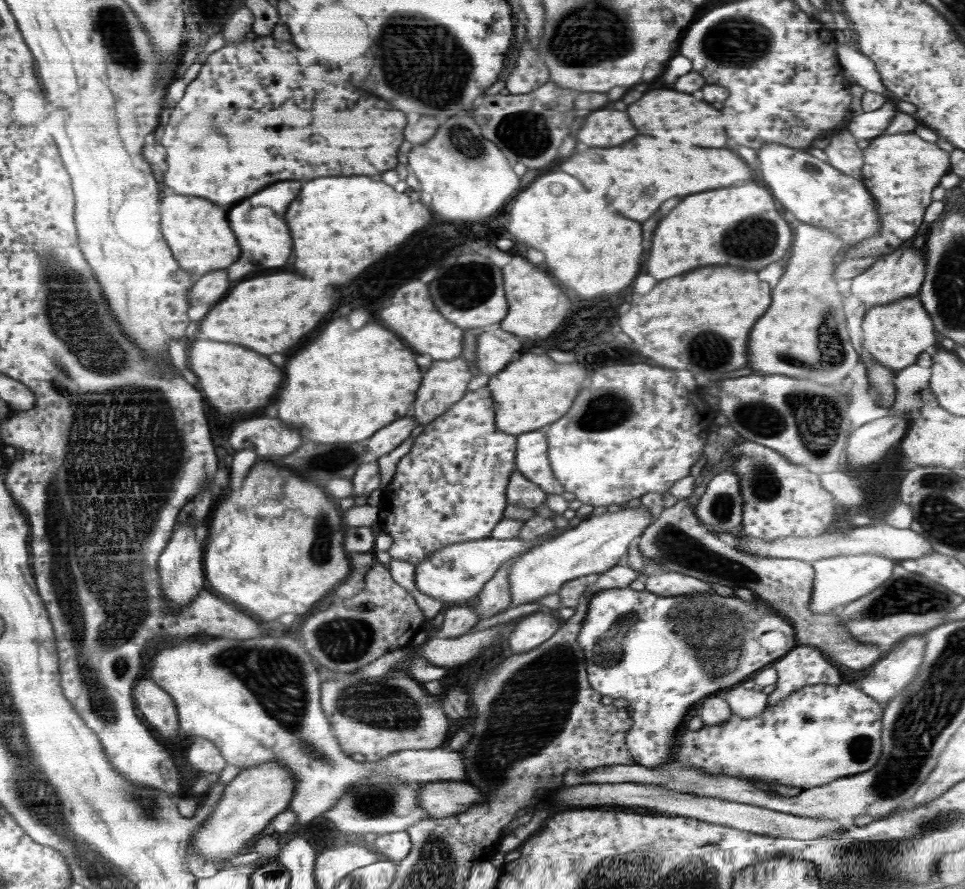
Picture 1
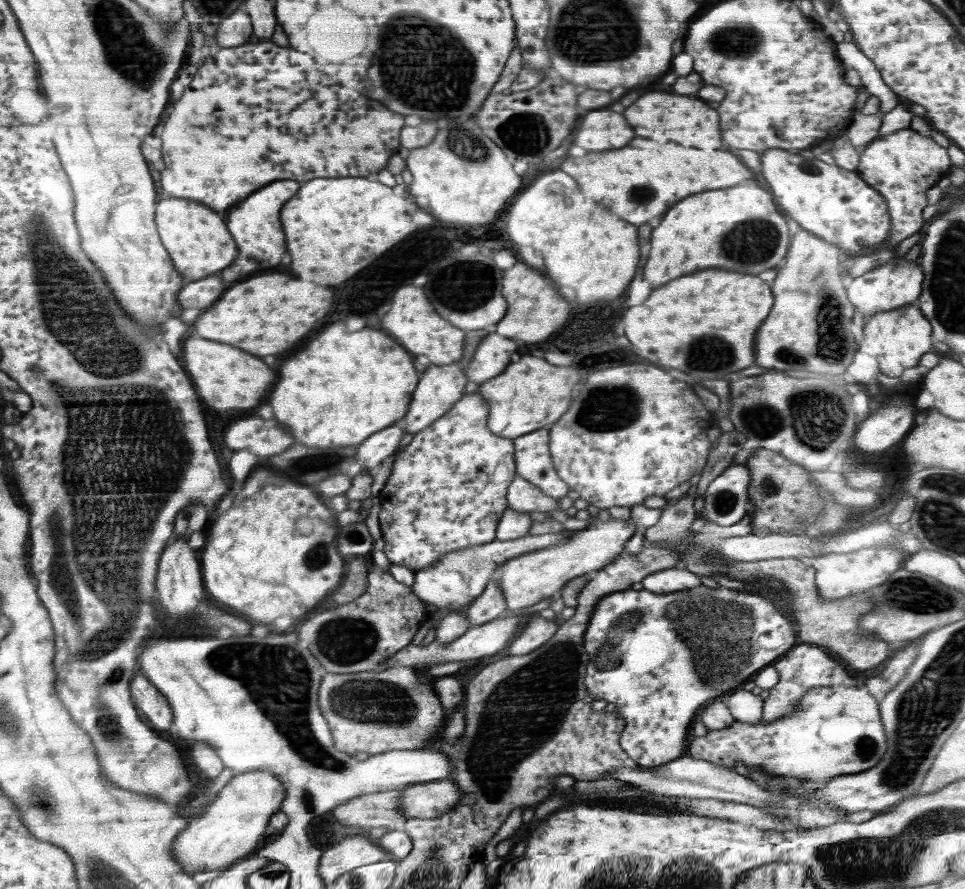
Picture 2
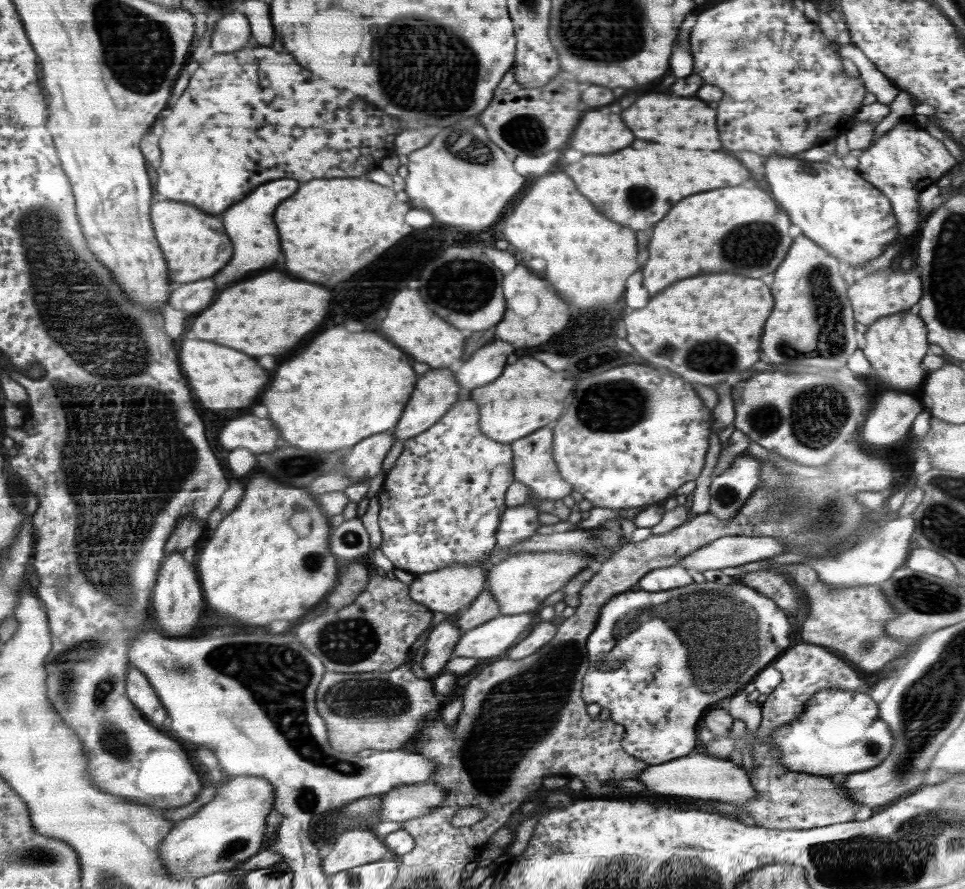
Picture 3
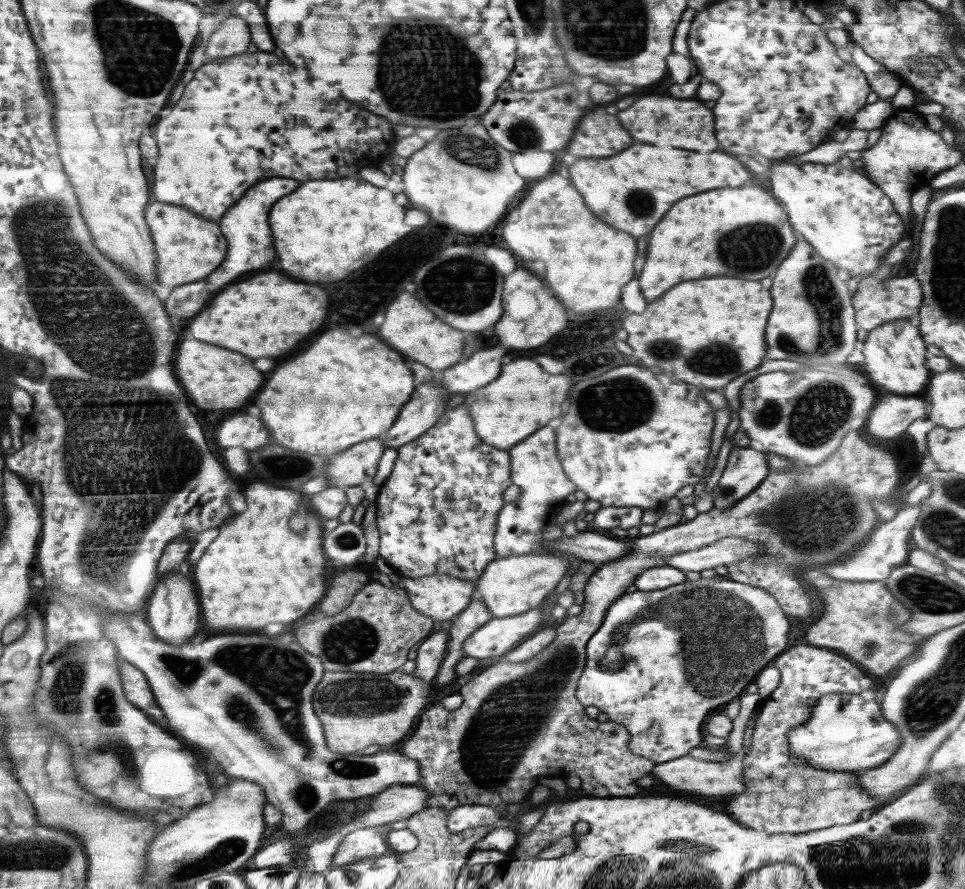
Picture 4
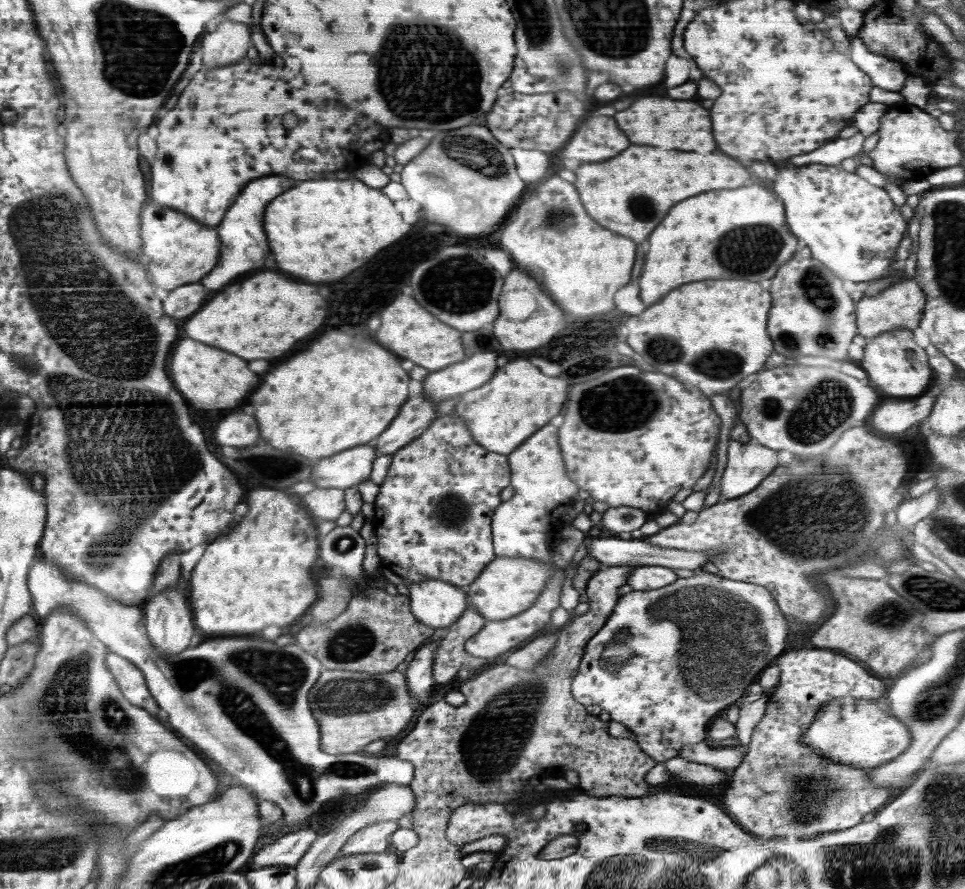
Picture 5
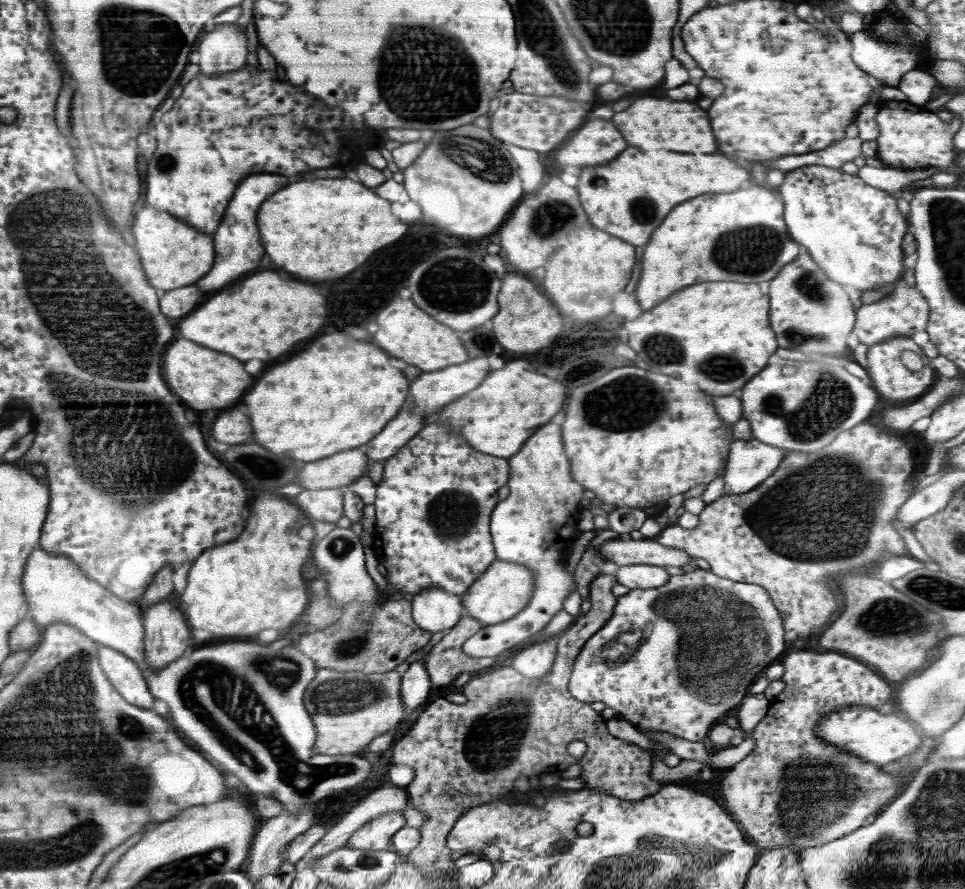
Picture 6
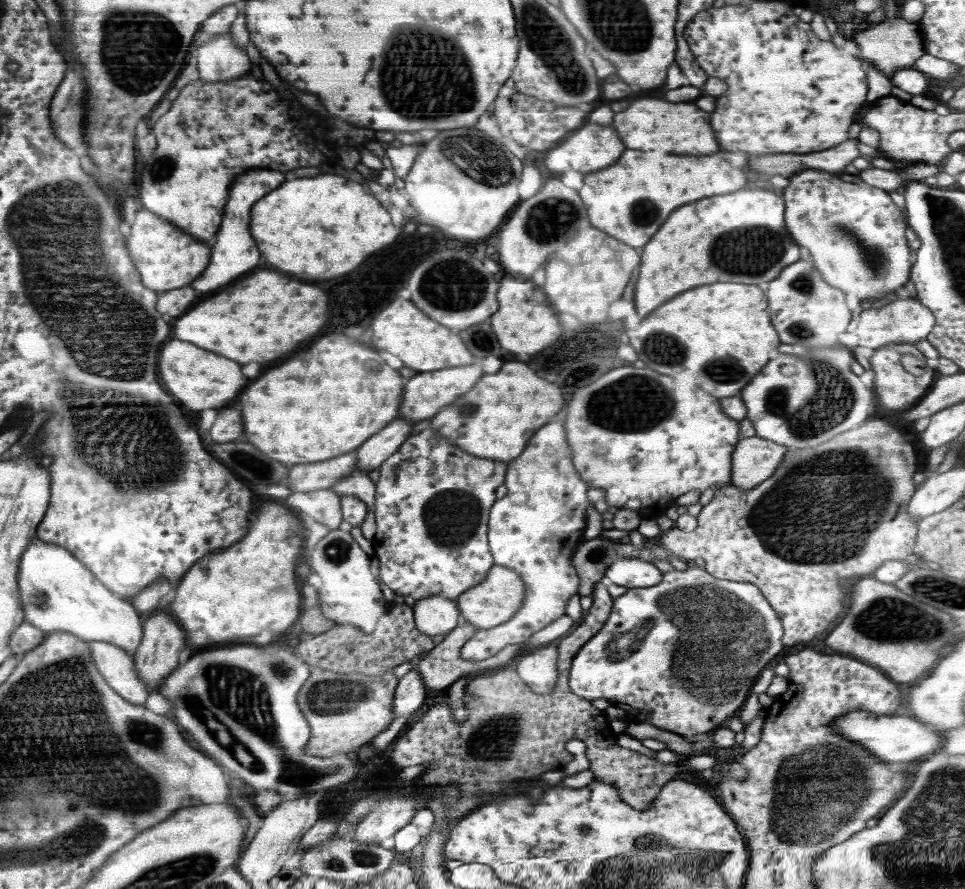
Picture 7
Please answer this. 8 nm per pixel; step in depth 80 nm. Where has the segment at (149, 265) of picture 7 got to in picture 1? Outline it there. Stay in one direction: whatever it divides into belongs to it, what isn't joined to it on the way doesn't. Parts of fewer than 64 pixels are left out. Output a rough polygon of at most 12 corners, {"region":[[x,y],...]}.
{"region":[[173,193],[163,235],[195,278],[240,248],[227,208]]}

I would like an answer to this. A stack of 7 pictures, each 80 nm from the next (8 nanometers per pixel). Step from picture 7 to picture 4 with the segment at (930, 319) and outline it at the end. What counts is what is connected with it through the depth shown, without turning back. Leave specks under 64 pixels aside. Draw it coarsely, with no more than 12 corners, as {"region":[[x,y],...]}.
{"region":[[915,276],[864,277],[851,296],[866,332],[916,321],[923,290]]}

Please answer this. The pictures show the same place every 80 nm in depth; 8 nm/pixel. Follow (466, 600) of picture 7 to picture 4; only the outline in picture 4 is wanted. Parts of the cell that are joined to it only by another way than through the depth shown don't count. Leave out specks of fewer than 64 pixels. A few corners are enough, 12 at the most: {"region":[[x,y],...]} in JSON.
{"region":[[549,552],[496,558],[474,595],[492,618],[543,604],[568,570]]}

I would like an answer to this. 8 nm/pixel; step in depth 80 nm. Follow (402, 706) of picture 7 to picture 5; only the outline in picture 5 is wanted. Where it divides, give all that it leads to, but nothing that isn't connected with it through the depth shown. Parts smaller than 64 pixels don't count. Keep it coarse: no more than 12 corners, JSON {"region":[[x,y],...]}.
{"region":[[437,643],[415,651],[405,670],[410,694],[423,706],[436,684]]}

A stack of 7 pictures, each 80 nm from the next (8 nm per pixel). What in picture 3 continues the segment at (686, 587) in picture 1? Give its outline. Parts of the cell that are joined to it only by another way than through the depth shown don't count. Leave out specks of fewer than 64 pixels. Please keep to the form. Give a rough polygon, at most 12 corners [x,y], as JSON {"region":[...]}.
{"region":[[680,565],[650,570],[638,582],[648,592],[692,584]]}

